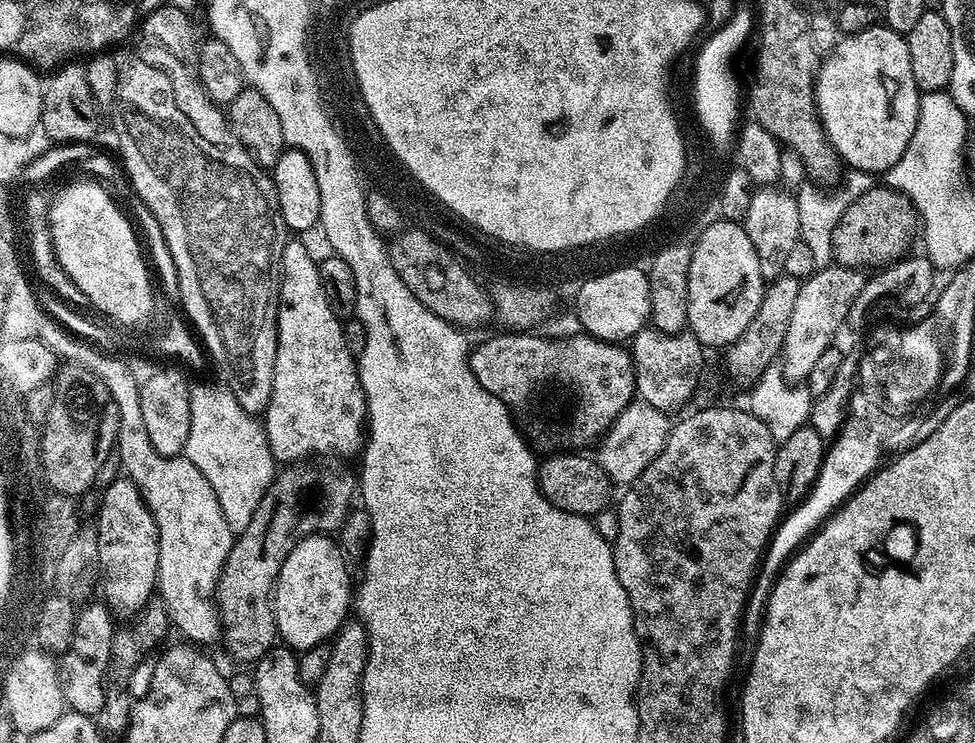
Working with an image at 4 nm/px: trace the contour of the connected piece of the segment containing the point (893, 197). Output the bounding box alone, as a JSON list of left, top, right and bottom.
[833,186,914,270]

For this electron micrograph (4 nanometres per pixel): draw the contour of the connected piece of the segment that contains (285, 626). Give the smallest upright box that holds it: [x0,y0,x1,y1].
[272,534,354,650]

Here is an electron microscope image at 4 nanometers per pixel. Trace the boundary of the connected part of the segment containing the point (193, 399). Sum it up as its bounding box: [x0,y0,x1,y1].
[183,383,278,534]

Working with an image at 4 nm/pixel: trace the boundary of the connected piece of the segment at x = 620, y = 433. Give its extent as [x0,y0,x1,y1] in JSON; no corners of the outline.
[594,402,670,485]

